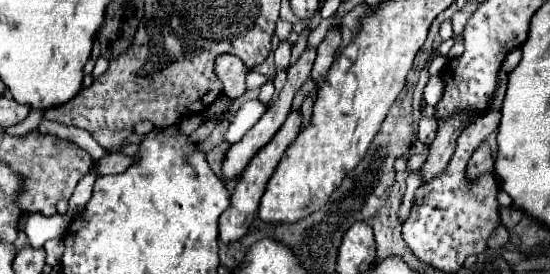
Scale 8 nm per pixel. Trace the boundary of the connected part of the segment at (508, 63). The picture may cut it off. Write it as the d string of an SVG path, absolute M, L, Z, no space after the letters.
M517 47L517 49L514 49L507 55L505 58L505 61L502 65L502 70L511 72L519 63L522 57L522 51L520 47Z

